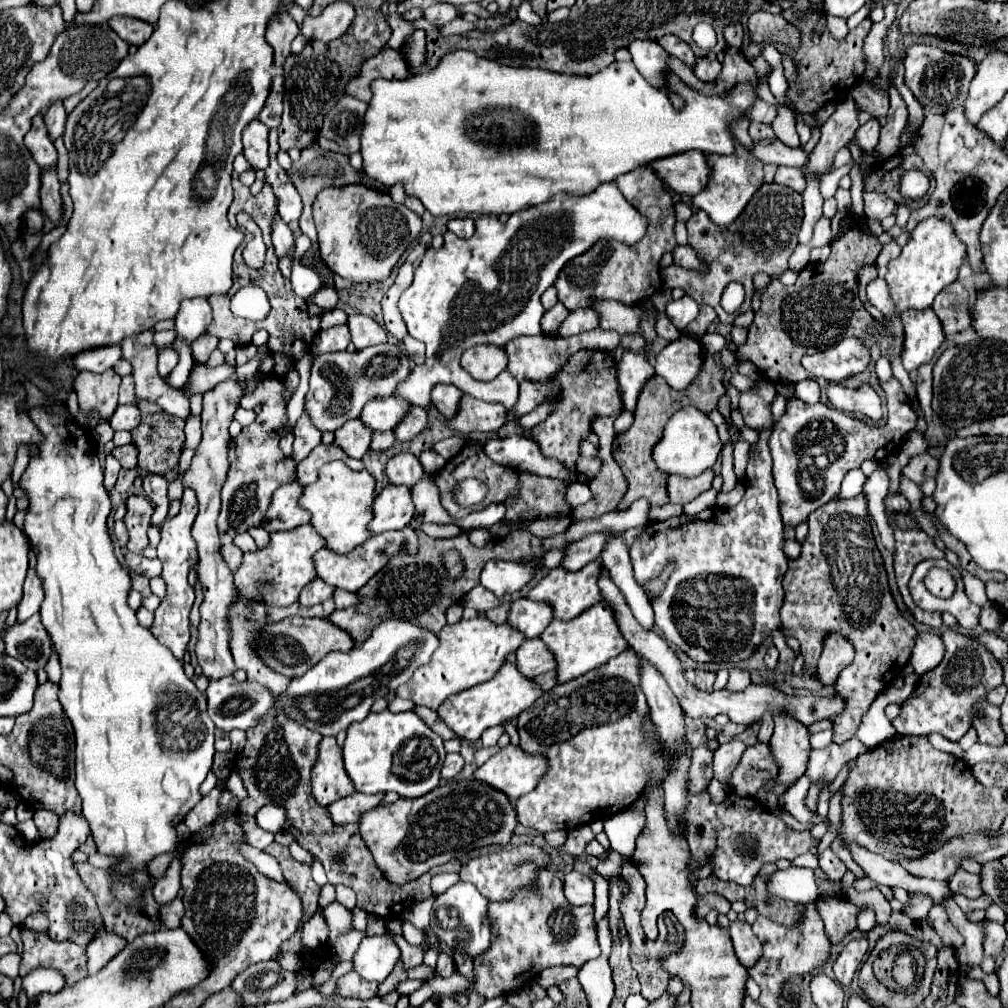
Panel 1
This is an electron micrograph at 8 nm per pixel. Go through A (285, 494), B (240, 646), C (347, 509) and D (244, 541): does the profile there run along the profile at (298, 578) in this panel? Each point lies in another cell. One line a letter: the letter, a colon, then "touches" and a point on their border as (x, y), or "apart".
A: touches (289, 530)
B: touches (252, 600)
C: touches (318, 533)
D: touches (251, 551)

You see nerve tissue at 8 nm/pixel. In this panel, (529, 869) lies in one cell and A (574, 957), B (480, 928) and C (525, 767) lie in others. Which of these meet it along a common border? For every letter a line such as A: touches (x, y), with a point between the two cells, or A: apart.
A: touches (523, 890)
B: touches (476, 888)
C: apart

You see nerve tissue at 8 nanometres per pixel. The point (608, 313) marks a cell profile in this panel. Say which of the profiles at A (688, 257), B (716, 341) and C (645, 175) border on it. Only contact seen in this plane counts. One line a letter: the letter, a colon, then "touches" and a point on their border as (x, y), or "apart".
A: apart
B: apart
C: touches (615, 301)

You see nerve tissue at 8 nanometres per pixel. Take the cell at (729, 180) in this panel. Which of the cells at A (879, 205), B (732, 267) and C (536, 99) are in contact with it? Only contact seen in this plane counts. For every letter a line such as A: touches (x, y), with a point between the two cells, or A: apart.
A: apart
B: touches (735, 218)
C: touches (724, 154)

